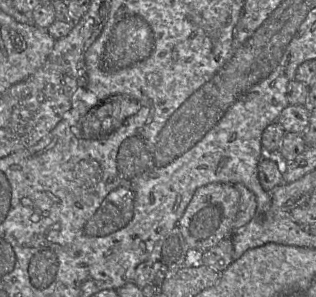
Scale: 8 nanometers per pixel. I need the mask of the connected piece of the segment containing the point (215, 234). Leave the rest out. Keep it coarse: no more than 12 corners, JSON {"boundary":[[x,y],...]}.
{"boundary":[[234,185],[196,189],[178,222],[190,248],[230,237]]}

